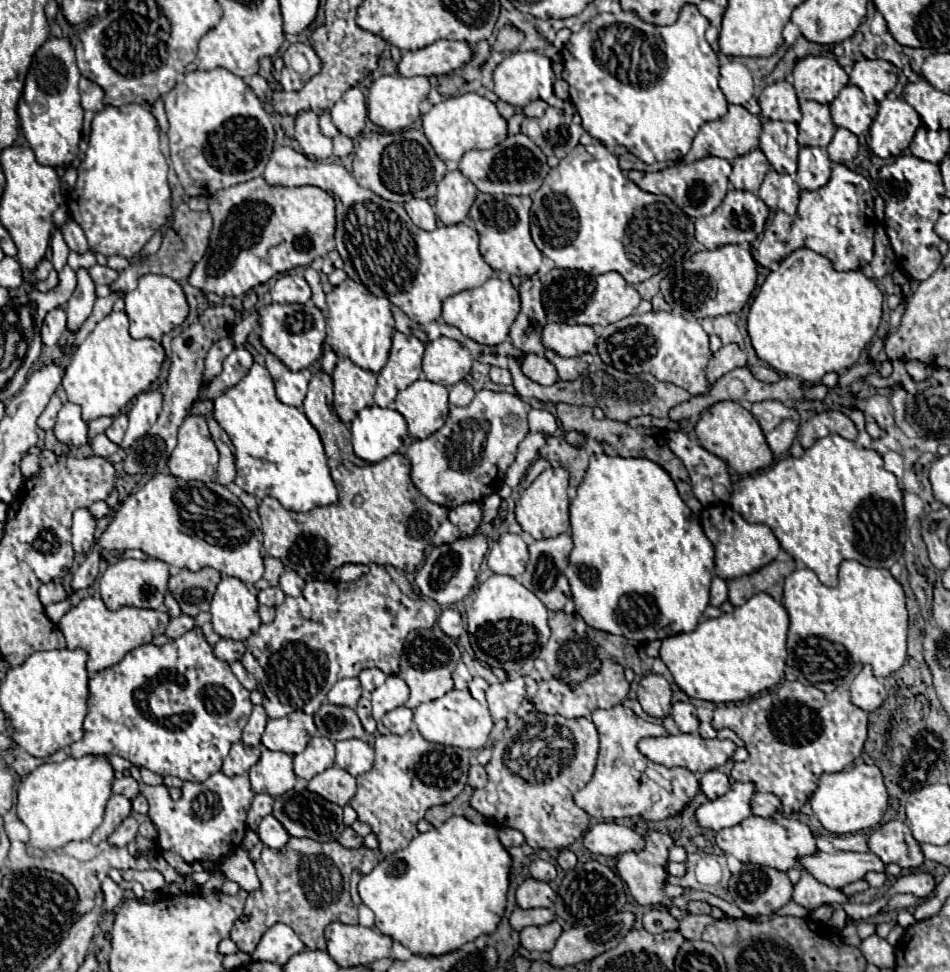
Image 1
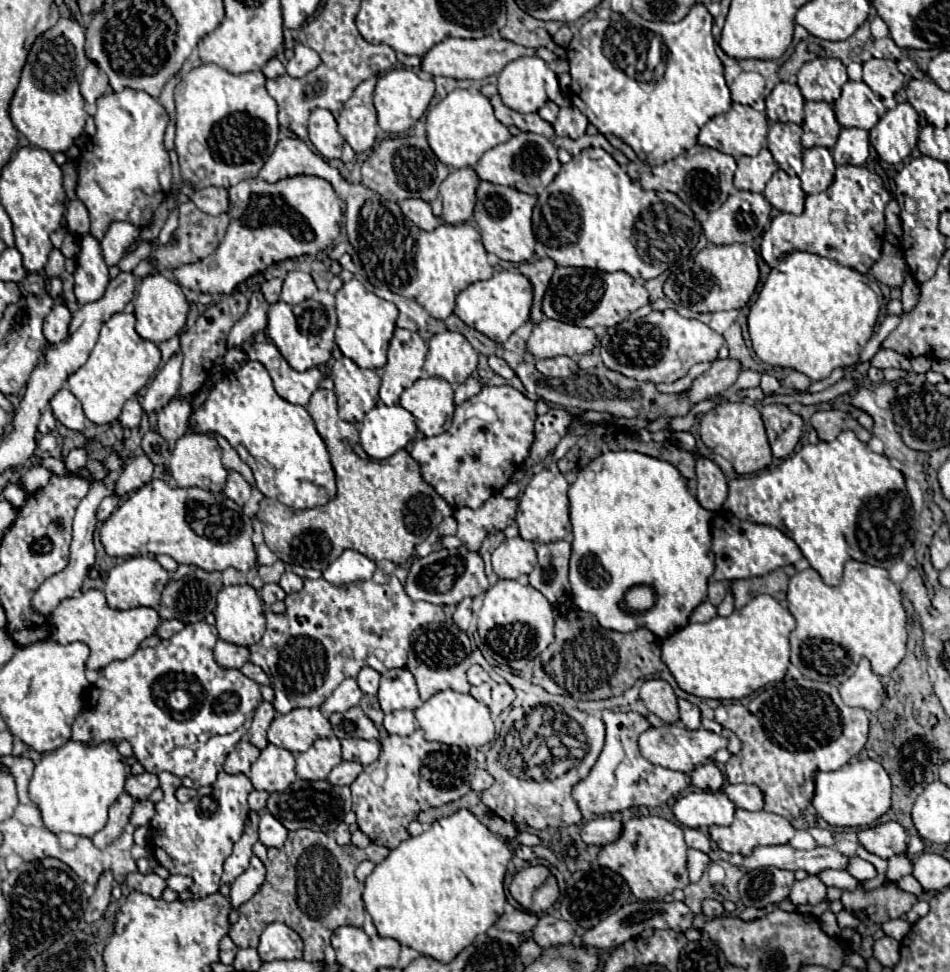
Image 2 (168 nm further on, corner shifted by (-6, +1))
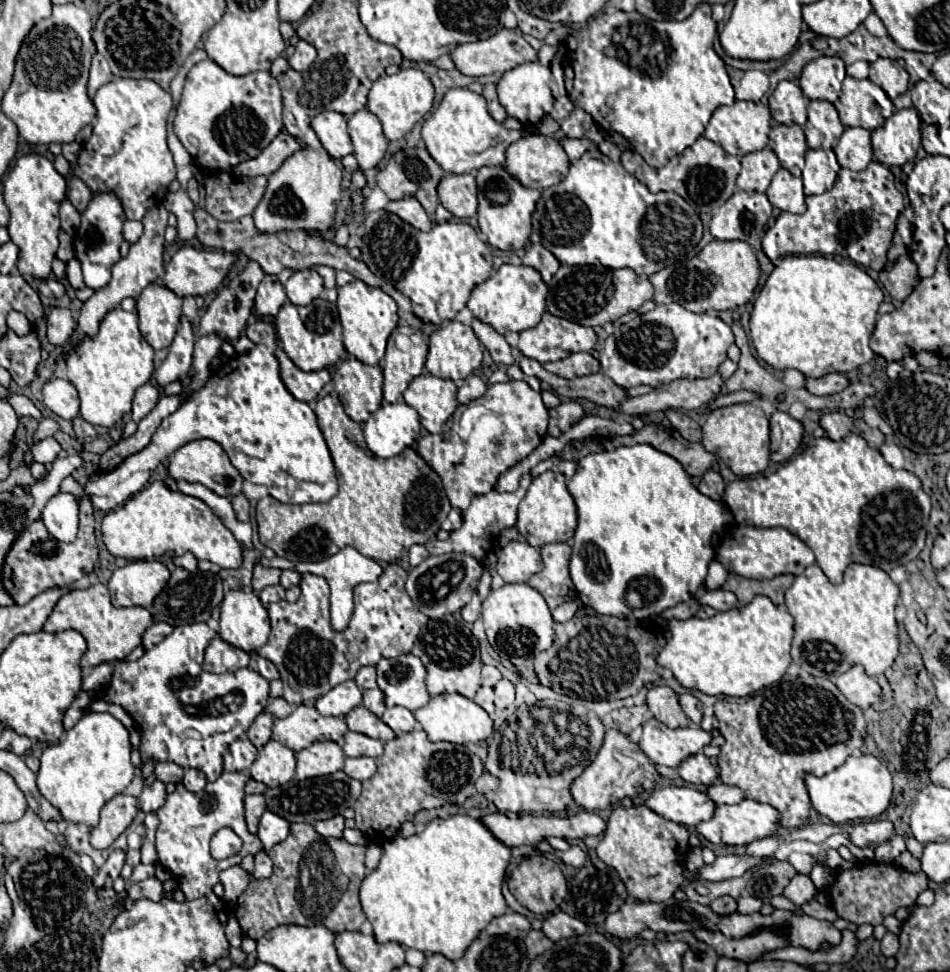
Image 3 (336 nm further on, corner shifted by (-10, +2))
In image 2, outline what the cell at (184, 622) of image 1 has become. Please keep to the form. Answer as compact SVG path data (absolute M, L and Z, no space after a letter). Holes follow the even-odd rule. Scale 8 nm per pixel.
M163 620L155 634L157 634L159 638L171 638L173 634L181 632L183 628L185 628L185 624L183 624L183 622L177 622L177 620Z

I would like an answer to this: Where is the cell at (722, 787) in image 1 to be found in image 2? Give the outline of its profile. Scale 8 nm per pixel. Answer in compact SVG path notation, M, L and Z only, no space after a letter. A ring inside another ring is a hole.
M707 762L691 772L693 786L709 792L719 792L725 786L725 774L715 766L715 762Z

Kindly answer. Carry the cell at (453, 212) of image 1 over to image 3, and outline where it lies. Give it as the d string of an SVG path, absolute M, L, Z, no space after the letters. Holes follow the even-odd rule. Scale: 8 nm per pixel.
M445 175L437 187L441 205L459 219L477 213L477 185L473 175Z

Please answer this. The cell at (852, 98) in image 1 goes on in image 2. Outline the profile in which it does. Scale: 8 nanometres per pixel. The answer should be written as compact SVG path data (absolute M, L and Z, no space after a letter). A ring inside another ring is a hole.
M849 80L843 86L841 98L835 102L835 116L841 126L853 126L871 130L881 114L885 114L885 106L881 100L871 92L871 88L865 82L853 82Z

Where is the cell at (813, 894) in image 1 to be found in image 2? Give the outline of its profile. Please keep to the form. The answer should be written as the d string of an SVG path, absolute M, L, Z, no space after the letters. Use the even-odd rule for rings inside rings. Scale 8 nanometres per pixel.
M807 876L801 882L795 882L789 894L789 900L795 906L801 904L819 904L827 898L827 886L817 876Z

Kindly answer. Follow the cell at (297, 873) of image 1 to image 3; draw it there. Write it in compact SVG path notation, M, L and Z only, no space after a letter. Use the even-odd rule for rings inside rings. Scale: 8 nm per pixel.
M293 823L289 829L289 837L269 849L269 857L273 859L273 873L267 879L251 881L249 887L237 899L237 921L245 935L251 939L261 939L267 931L277 925L295 923L295 925L325 925L333 933L341 931L359 931L365 921L365 913L359 905L359 885L365 879L365 847L351 845L345 839L323 839L309 823Z

